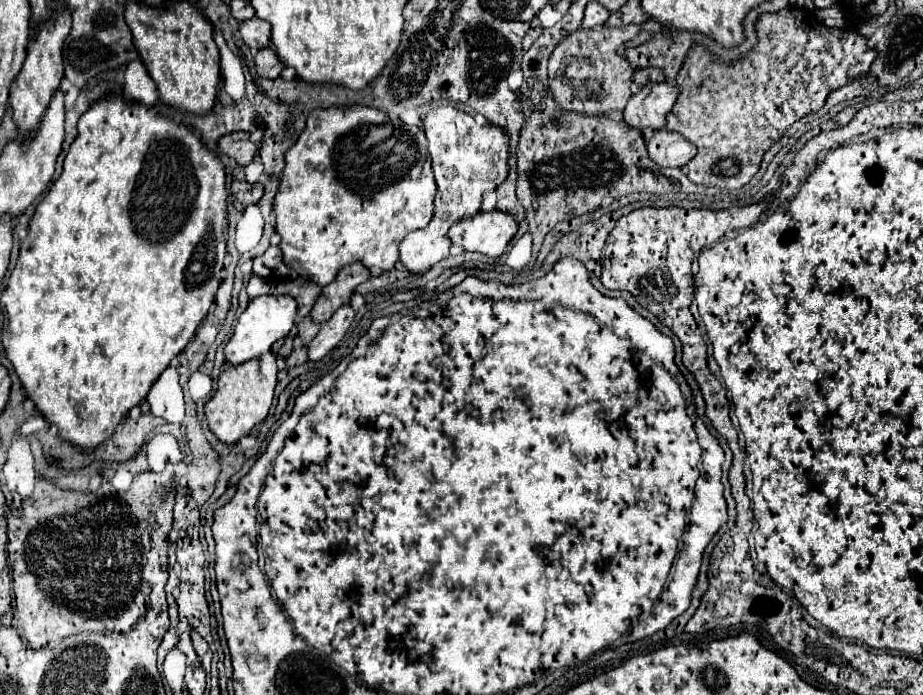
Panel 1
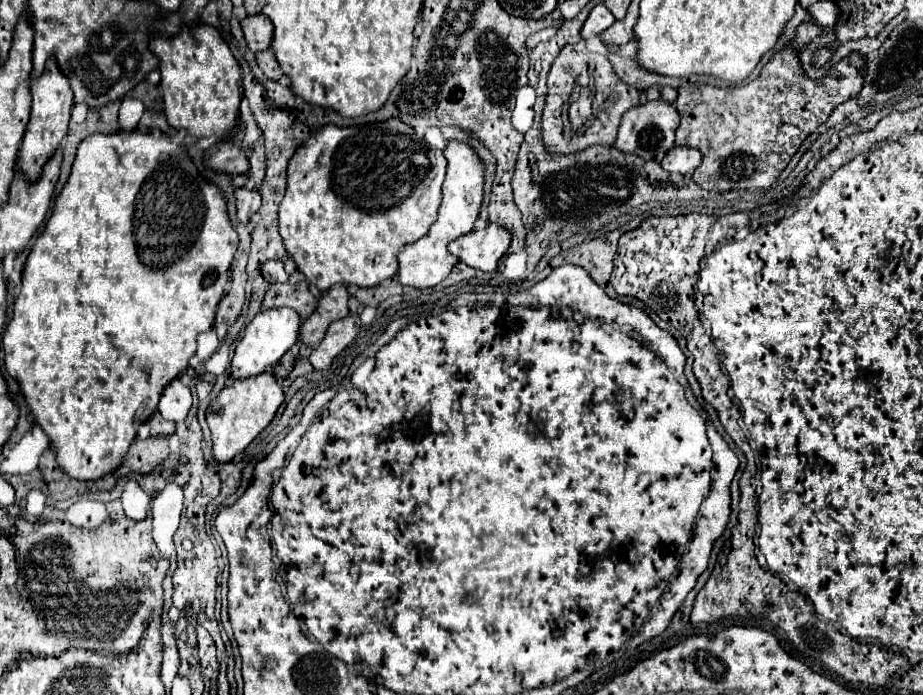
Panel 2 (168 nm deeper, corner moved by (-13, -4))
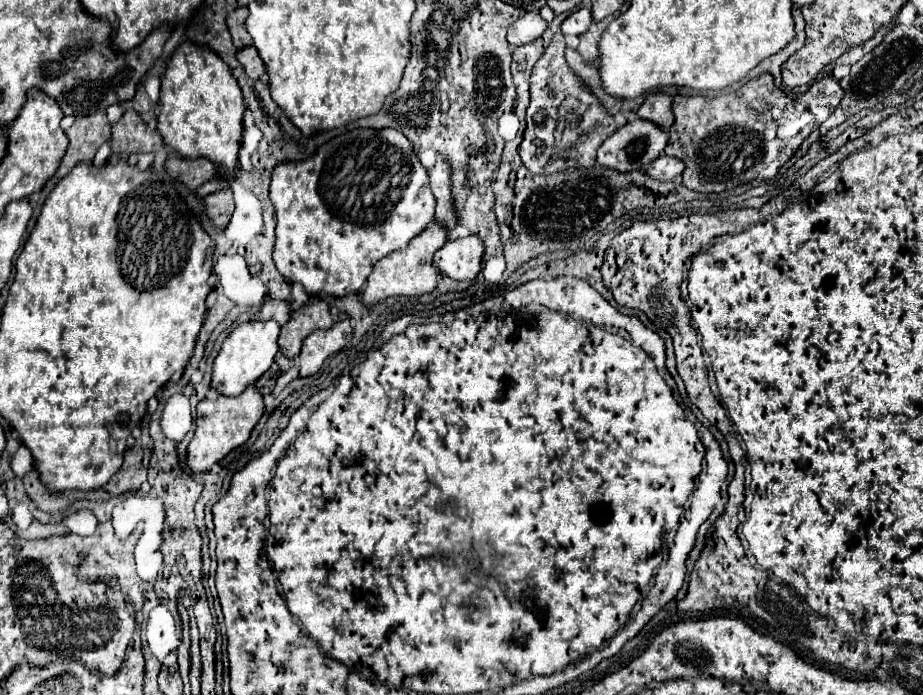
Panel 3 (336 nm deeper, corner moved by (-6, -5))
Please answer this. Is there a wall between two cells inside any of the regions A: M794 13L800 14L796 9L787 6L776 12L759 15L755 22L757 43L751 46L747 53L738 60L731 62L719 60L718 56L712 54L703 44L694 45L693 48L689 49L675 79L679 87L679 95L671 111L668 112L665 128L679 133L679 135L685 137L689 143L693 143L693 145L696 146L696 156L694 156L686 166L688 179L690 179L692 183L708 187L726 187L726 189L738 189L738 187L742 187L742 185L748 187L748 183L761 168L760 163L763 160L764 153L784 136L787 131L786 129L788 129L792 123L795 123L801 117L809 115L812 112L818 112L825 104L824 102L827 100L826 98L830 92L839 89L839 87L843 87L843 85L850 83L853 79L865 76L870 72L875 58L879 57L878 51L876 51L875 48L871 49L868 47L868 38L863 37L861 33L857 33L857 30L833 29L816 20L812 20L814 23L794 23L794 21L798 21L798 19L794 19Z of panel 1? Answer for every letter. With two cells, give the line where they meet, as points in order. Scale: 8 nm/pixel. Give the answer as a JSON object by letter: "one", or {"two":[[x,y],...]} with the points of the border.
{"A":"one"}

